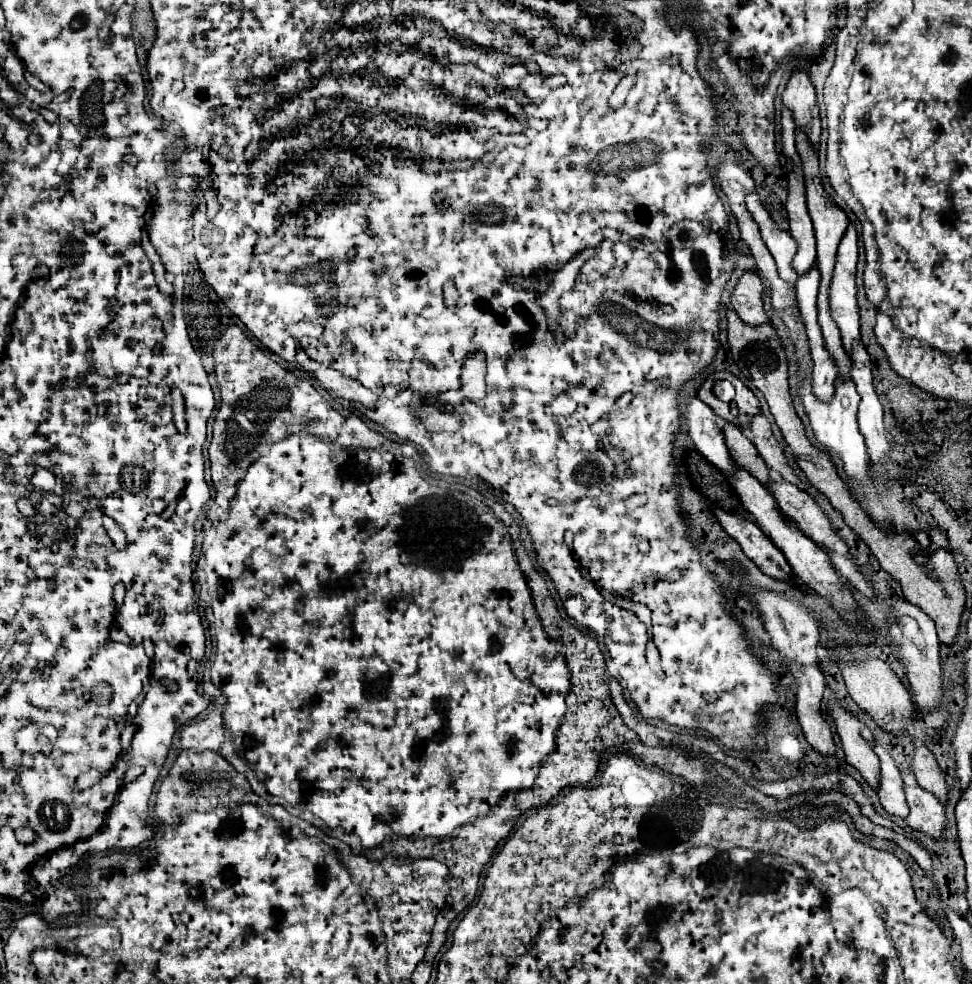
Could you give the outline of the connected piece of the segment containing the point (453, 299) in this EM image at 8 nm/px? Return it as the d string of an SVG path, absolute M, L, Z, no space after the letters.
M445 280L445 284L443 284L443 304L449 306L447 310L457 308L457 304L459 304L459 290L453 280Z

